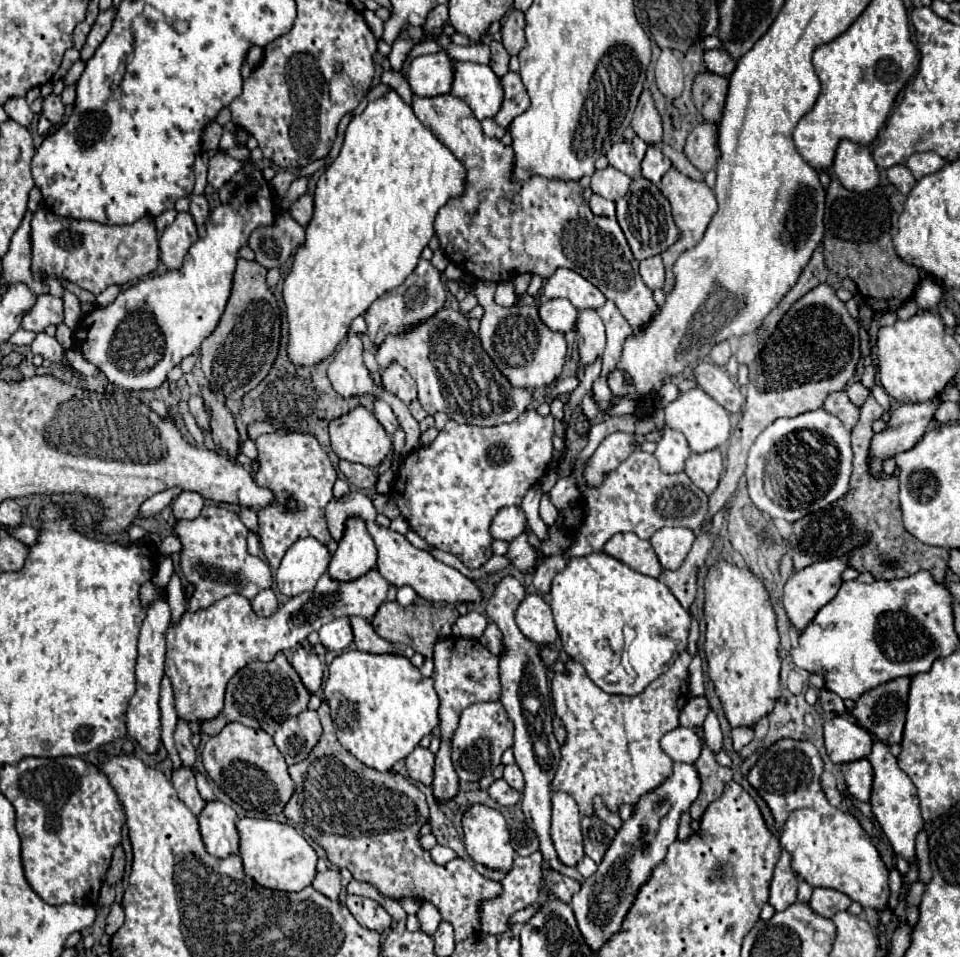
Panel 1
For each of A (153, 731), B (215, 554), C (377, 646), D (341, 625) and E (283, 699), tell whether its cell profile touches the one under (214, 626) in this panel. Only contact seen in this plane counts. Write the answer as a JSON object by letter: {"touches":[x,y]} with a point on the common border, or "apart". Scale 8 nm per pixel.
{"A":{"touches":[165,647]},"B":{"touches":[219,599]},"C":{"touches":[360,618]},"D":{"touches":[333,619]},"E":{"touches":[234,675]}}

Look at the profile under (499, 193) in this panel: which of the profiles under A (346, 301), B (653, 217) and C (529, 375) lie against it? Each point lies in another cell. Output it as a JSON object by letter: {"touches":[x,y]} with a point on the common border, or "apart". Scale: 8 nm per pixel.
{"A":{"touches":[452,153]},"B":{"touches":[628,243]},"C":{"touches":[487,281]}}

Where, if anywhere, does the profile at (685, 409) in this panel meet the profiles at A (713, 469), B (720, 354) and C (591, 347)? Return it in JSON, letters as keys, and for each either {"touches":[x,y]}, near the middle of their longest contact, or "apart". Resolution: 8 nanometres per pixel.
{"A":{"touches":[701,452]},"B":"apart","C":"apart"}

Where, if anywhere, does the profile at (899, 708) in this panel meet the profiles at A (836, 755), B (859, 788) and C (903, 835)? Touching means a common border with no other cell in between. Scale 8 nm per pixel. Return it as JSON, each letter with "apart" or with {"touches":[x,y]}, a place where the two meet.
{"A":{"touches":[861,725]},"B":"apart","C":{"touches":[882,742]}}

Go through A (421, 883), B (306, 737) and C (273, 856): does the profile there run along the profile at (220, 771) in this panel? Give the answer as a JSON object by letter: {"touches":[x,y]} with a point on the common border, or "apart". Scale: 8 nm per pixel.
{"A":{"touches":[294,788]},"B":{"touches":[278,750]},"C":{"touches":[259,815]}}

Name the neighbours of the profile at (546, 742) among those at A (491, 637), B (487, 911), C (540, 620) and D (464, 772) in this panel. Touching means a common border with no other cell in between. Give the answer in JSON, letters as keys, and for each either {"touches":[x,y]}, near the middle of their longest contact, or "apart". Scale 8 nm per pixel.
{"A":{"touches":[502,636]},"B":{"touches":[542,857]},"C":{"touches":[518,626]},"D":{"touches":[511,721]}}

